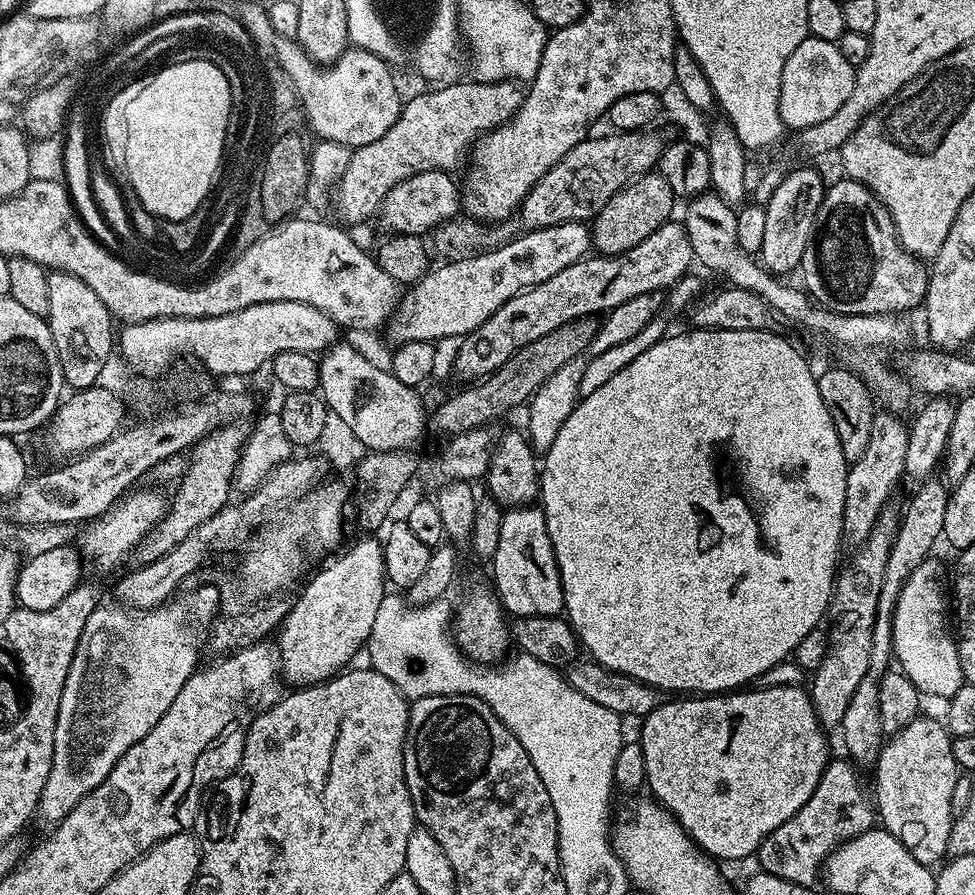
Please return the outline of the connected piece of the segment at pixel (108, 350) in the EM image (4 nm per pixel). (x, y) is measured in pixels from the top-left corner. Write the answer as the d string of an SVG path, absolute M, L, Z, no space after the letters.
M48 272L50 286L50 310L46 317L54 346L58 350L58 362L62 366L65 385L69 389L79 390L95 385L104 367L108 364L112 352L114 356L114 317L112 311L78 278L69 272Z

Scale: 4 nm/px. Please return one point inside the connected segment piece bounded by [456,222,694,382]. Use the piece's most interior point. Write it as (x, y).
(597, 283)

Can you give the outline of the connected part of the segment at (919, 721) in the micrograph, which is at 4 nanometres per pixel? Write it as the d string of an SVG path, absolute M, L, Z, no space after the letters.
M917 716L914 722L910 722L910 726L891 733L885 739L880 757L874 765L875 772L874 804L878 809L879 823L890 834L894 834L894 838L898 838L898 842L902 842L902 846L906 846L906 850L910 850L918 862L927 866L939 865L948 856L948 839L954 819L950 810L950 797L954 794L954 782L958 775L952 753L952 736L947 727L929 717Z

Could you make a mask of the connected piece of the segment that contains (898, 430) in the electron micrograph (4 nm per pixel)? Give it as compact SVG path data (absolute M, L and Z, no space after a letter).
M877 411L874 422L870 426L870 439L866 445L866 454L858 458L848 469L846 478L846 506L842 506L843 539L859 546L866 542L870 530L874 530L874 522L878 522L880 512L889 503L896 482L902 480L906 466L906 442L908 441L907 423L903 424L891 411Z

